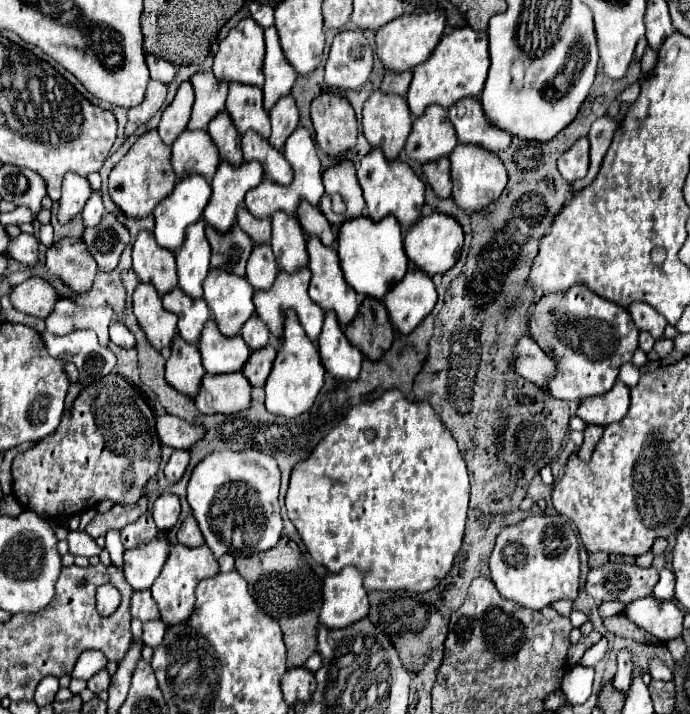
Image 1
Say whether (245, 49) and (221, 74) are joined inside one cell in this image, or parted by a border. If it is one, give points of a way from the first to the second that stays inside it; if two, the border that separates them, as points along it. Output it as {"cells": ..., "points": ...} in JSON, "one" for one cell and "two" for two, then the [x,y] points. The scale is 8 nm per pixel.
{"cells":"one","points":[[219,67]]}

